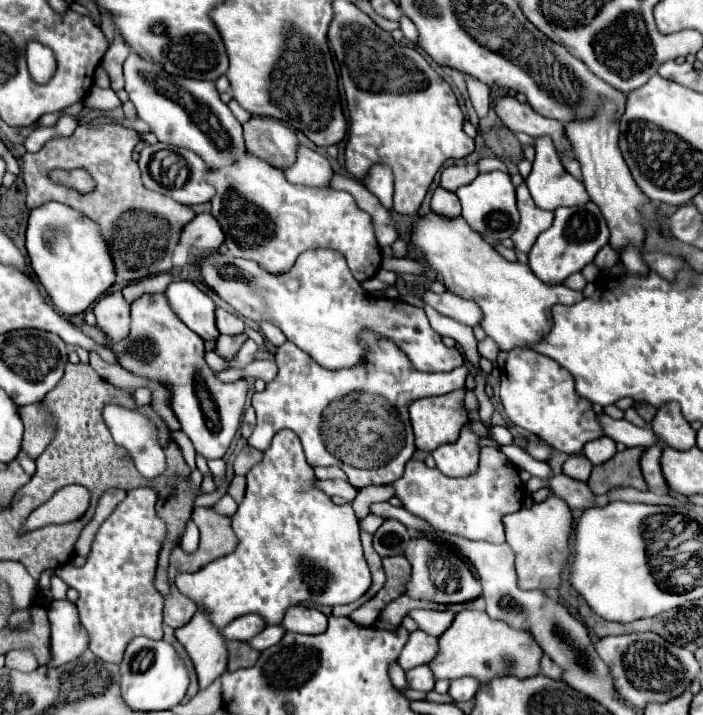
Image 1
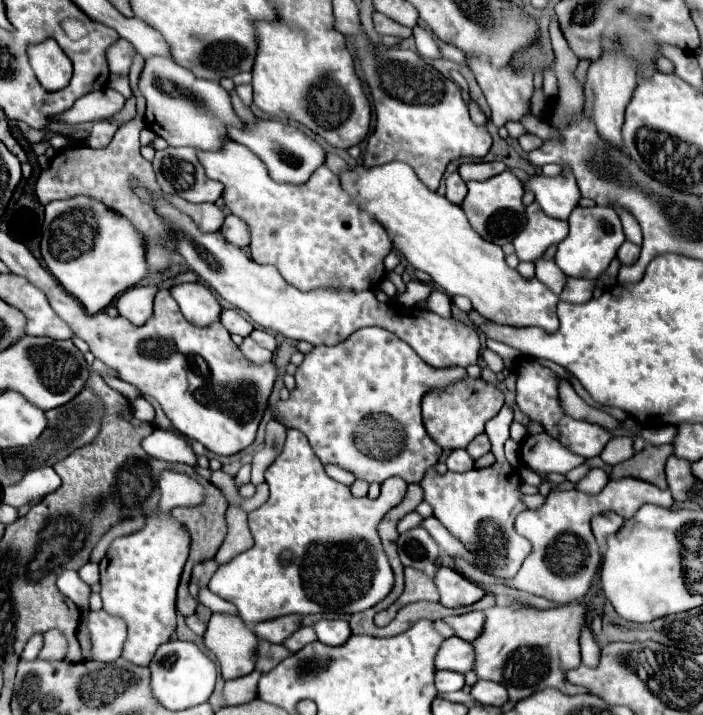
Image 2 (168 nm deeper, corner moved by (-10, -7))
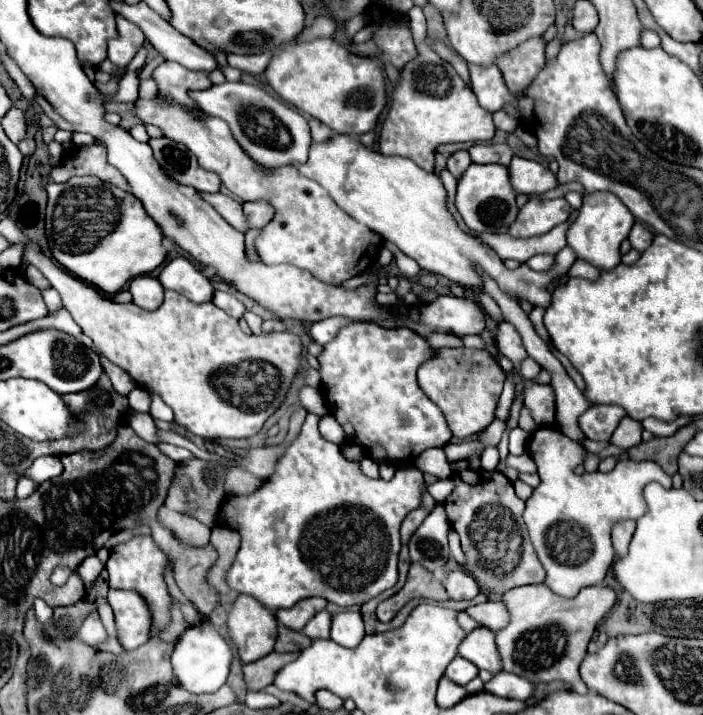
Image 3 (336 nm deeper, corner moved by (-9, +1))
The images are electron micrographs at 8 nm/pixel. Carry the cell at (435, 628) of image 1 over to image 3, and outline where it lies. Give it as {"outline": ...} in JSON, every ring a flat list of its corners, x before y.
{"outline":[[485,602,485,604,477,604,477,606,469,606,465,610,473,620,477,620,483,628,491,628,493,632,497,632,499,628,507,626,507,610,503,608,503,602]]}

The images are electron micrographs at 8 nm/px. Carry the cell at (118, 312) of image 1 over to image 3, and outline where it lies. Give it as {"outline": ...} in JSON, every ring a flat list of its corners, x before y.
{"outline":[[137,276,129,282,129,292,133,294,133,302,143,310,157,310,163,302,163,286,157,278,151,276]]}

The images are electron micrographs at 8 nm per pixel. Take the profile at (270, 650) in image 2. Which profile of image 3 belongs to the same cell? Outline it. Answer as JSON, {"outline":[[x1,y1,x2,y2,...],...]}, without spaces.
{"outline":[[279,626,277,632,279,634,275,642,275,652,299,652,311,644,311,640,307,640,307,636,303,636,301,632,295,632,283,626]]}

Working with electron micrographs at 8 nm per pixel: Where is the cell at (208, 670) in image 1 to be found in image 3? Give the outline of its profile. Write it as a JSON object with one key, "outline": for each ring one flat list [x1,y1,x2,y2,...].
{"outline":[[241,594,231,604,225,626,243,664,255,662,273,652,277,636,275,612,263,608,255,598]]}

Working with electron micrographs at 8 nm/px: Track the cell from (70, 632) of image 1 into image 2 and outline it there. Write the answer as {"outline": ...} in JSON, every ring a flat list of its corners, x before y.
{"outline":[[88,612,82,618,82,626,88,628,90,640,94,644,92,660,98,662,114,662,120,658,124,640,126,640,126,624,118,616,108,616,108,612]]}

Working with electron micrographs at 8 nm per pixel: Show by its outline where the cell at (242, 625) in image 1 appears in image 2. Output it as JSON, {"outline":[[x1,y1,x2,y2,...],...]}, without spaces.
{"outline":[[288,614,288,616,280,616,274,620,266,620,254,626,254,632,258,638,274,642,274,644,282,644,292,632,296,632,296,628,300,628,304,616,300,614]]}

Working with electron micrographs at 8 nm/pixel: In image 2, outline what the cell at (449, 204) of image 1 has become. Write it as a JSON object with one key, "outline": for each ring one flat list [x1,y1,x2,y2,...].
{"outline":[[452,172,446,178,446,198,454,204,460,204,466,196,466,182,460,178,458,172]]}

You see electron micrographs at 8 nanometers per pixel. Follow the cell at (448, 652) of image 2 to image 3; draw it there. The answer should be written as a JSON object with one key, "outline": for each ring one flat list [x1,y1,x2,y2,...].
{"outline":[[475,628,469,632,457,648,457,654,465,660,471,660,477,668,485,668,489,672,499,672,499,654,495,648,495,636,487,628]]}

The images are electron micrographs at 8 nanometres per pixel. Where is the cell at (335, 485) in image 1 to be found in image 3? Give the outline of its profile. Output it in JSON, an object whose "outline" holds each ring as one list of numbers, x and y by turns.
{"outline":[[365,456,361,462,359,462,359,468,361,472,367,476,367,478,379,478,379,464,375,460,371,460,369,456]]}

